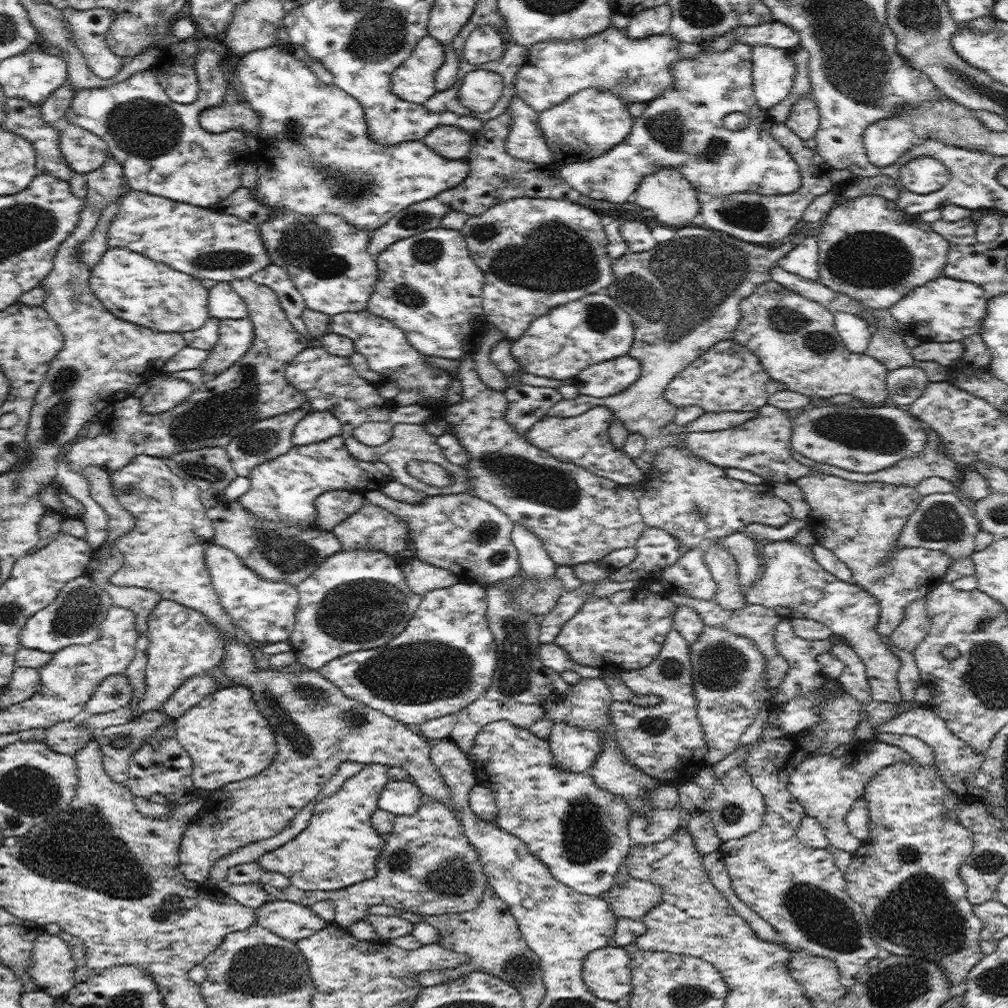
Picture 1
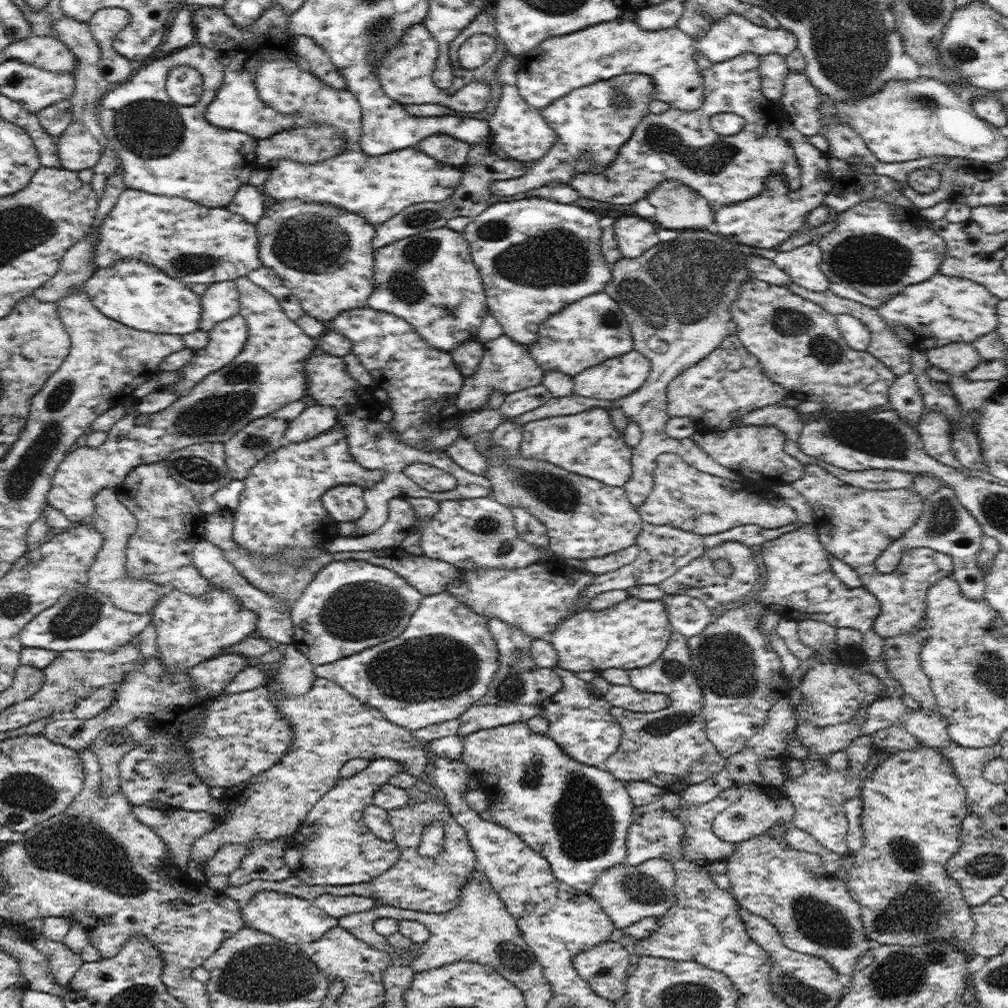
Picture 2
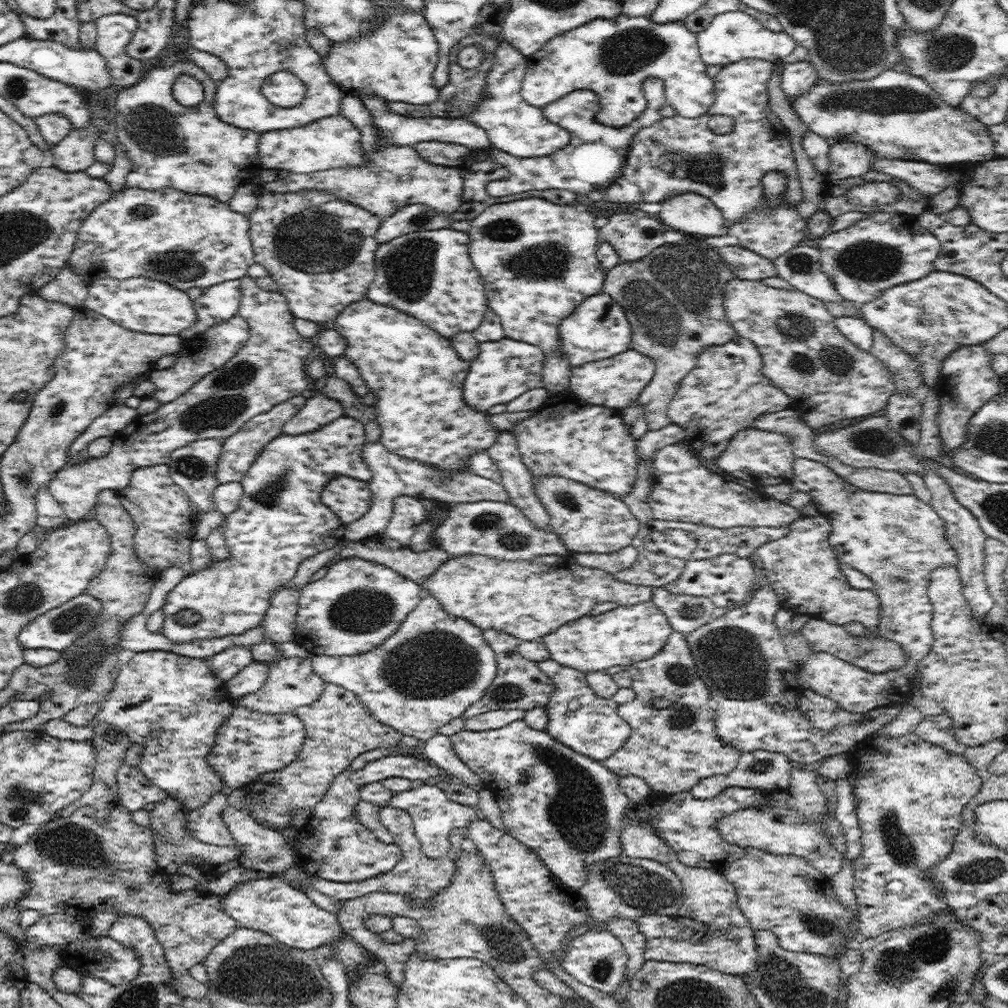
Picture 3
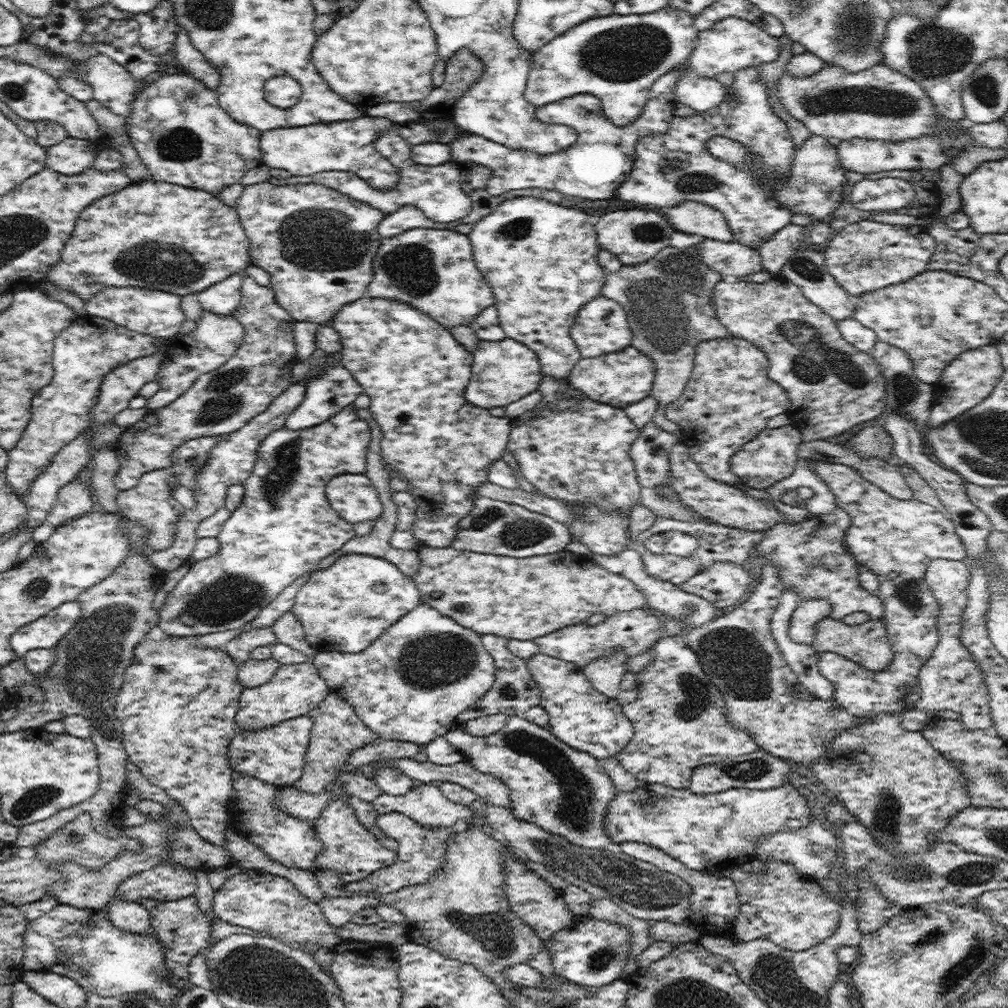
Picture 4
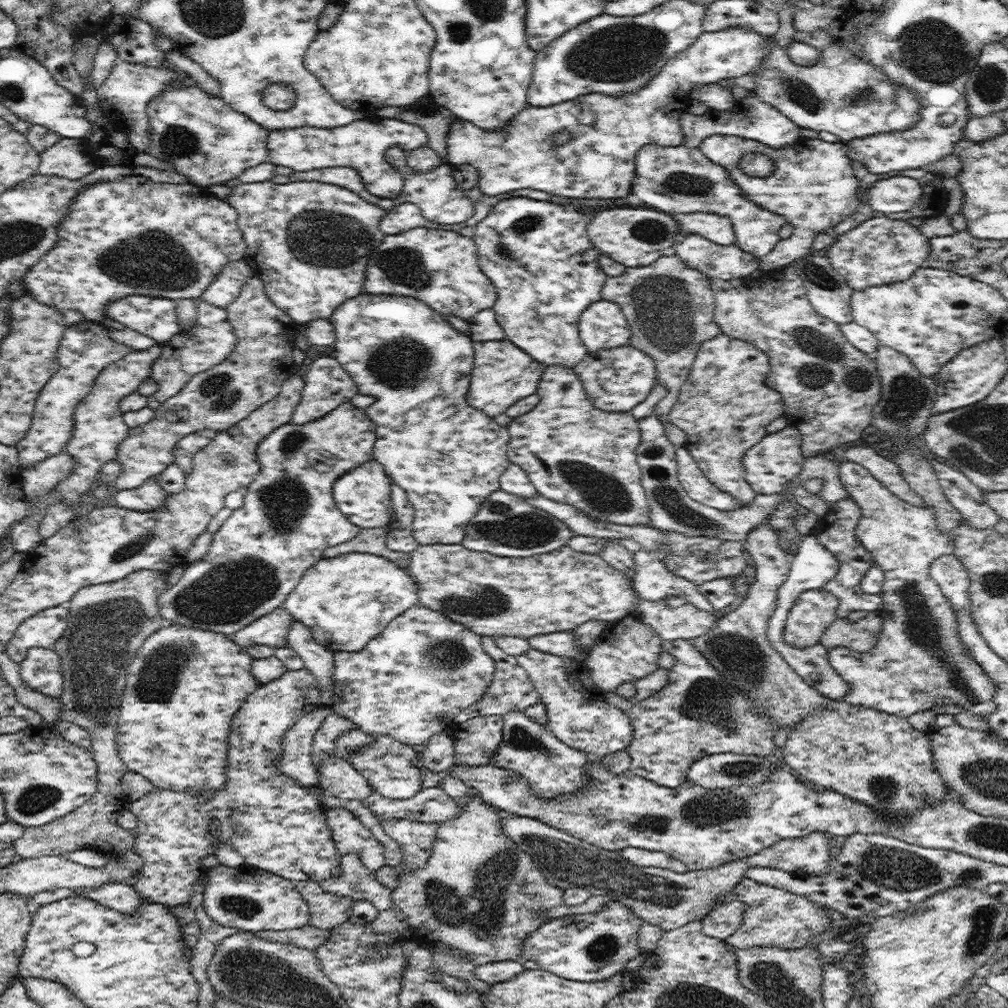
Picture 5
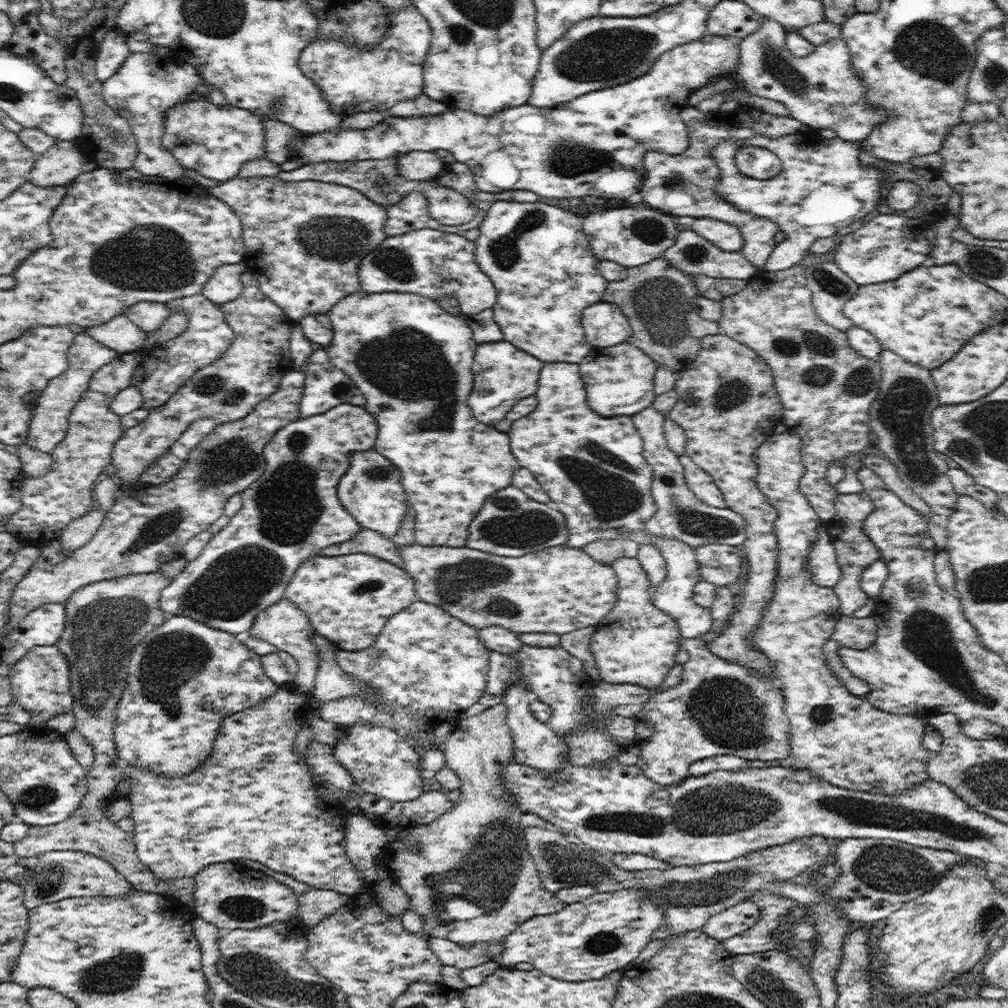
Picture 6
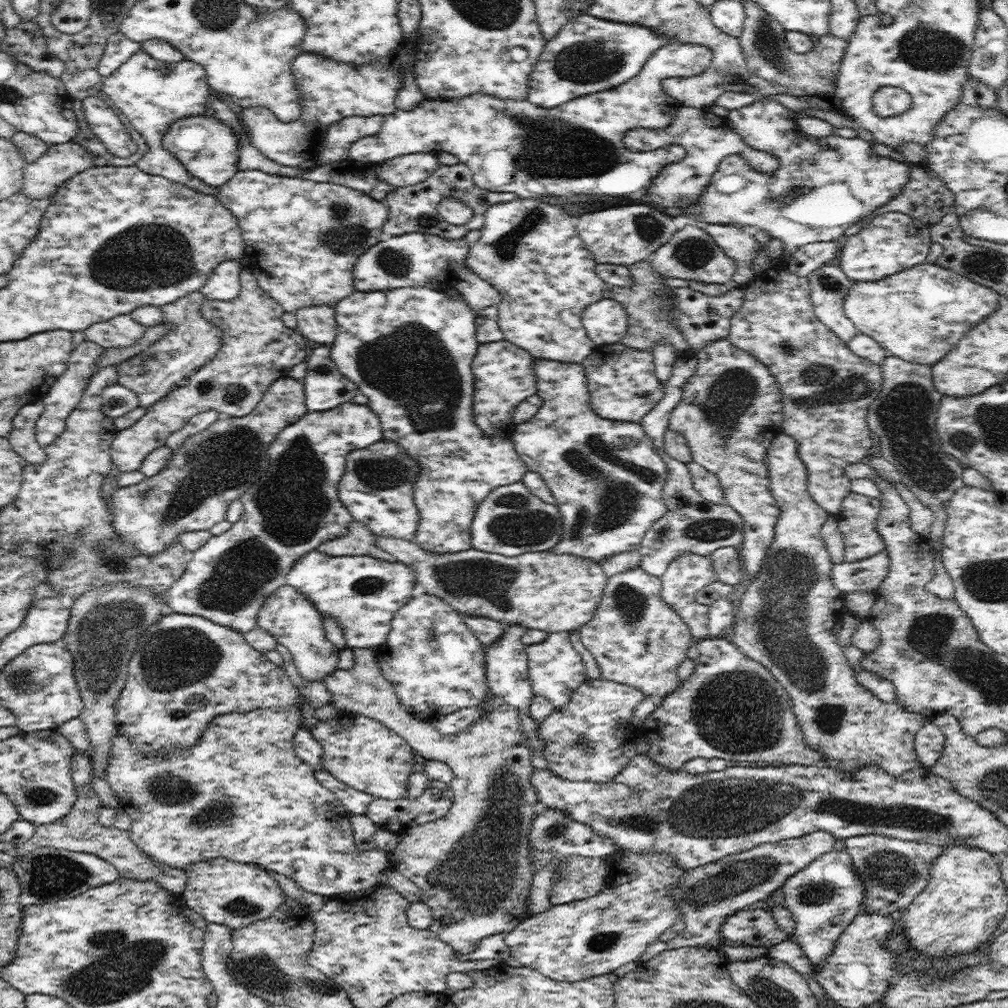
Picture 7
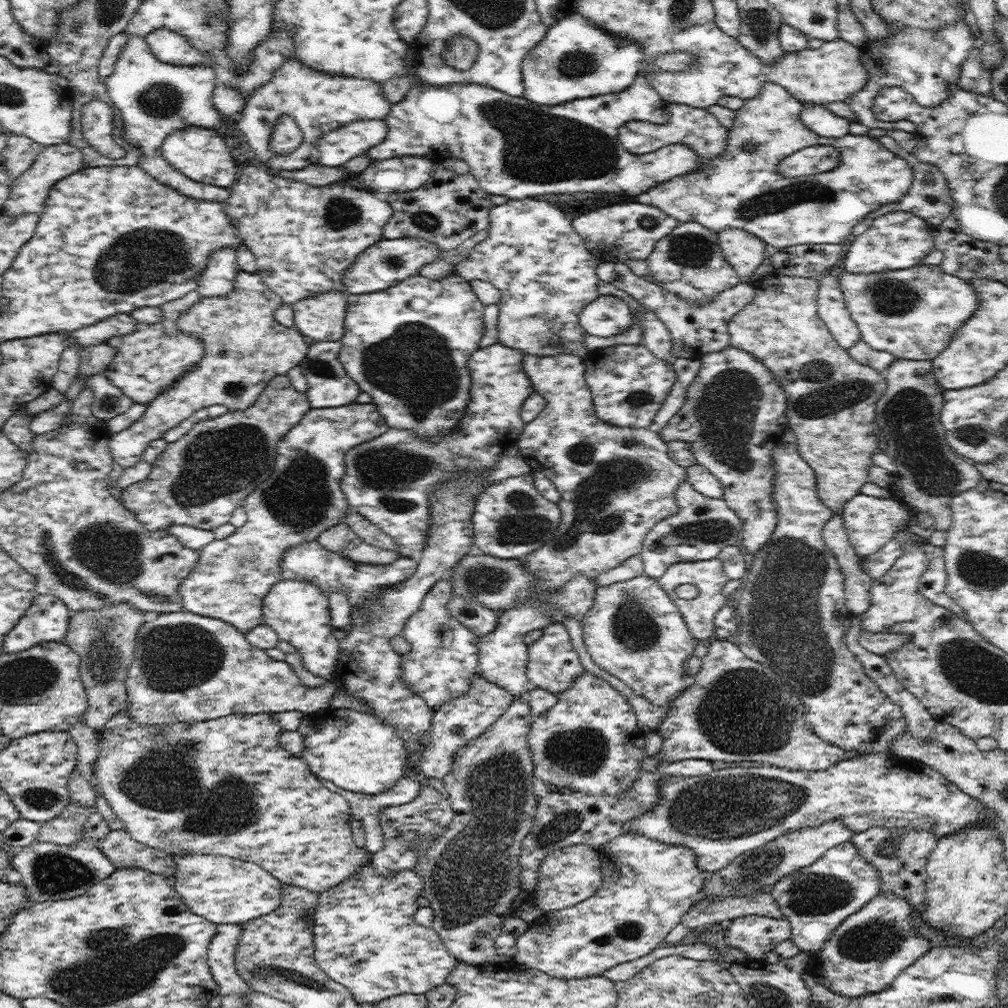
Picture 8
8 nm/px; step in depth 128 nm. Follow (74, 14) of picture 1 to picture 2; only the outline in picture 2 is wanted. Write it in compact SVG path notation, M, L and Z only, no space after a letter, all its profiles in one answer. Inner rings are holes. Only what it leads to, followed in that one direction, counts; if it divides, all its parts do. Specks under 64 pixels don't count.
M108 7L96 11L86 22L96 45L101 49L99 71L112 87L134 74L130 59L117 54L113 48L113 40L130 23L130 19L132 16L125 8Z

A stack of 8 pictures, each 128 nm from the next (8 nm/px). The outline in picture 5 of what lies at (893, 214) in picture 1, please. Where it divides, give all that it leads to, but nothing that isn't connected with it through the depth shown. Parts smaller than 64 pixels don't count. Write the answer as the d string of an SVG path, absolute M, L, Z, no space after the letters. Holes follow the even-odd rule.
M870 218L835 237L828 251L830 264L854 291L908 280L916 269L925 265L931 250L929 238L906 220Z

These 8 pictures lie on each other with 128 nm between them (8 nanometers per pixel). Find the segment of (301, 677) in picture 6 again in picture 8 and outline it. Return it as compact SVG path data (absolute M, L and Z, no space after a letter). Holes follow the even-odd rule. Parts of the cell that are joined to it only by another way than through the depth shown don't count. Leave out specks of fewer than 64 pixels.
M280 580L272 586L263 600L264 624L276 631L279 640L288 642L300 654L301 662L308 672L331 680L340 657L340 641L332 634L328 594L314 584L300 580Z

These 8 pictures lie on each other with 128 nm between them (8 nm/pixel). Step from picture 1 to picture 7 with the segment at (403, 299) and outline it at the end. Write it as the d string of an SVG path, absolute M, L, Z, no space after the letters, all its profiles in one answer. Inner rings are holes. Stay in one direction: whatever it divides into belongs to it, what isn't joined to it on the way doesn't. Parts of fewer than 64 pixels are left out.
M421 232L383 237L356 261L353 267L354 288L362 292L372 292L406 286L426 286L434 278L444 282L453 280L459 294L464 296L466 304L474 312L479 312L488 306L498 305L501 301L500 292L466 265L469 250L470 246L463 238L448 239Z

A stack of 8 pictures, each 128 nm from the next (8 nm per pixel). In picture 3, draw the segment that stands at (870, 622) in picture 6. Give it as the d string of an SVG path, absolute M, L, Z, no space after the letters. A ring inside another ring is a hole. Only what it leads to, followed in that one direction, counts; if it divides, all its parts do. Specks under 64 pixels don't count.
M810 618L810 621L802 627L802 636L806 638L810 648L815 653L827 652L856 667L857 671L870 673L886 673L904 669L909 662L908 654L902 649L902 645L884 639L880 634L872 637L870 632L865 632L863 637L848 634L844 625L836 625L822 619Z

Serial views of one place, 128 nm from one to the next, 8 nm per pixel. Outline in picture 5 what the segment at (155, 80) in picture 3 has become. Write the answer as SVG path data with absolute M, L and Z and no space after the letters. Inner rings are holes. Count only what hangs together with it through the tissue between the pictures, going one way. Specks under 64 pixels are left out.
M198 85L166 87L148 102L147 116L150 122L150 145L148 154L174 165L174 171L188 178L189 183L211 187L238 178L247 168L268 161L269 130L254 120L240 115L228 107L220 96L210 95Z

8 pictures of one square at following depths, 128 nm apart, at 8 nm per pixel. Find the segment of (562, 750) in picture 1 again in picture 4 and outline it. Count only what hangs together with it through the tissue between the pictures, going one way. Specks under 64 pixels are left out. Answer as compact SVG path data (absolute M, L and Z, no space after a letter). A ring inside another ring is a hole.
M542 653L532 656L526 662L542 691L539 705L548 713L548 727L556 738L569 747L588 752L601 762L606 758L611 759L626 747L634 736L632 722L624 716L623 706L616 699L598 692L588 682L581 667Z

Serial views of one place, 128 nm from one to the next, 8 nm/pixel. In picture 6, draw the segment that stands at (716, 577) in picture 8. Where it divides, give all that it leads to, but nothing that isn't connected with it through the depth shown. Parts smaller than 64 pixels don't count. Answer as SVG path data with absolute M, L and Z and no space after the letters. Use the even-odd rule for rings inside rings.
M646 529L640 530L639 532L623 534L622 538L633 540L639 545L642 545L643 540L657 544L659 552L666 562L667 578L658 589L652 590L654 606L660 608L662 612L668 613L668 616L672 616L676 620L682 639L710 637L712 622L714 622L711 610L710 608L699 606L692 598L694 585L701 581L700 566L698 566L696 561L693 548L682 542L682 540L676 540L676 538L650 536L649 531Z

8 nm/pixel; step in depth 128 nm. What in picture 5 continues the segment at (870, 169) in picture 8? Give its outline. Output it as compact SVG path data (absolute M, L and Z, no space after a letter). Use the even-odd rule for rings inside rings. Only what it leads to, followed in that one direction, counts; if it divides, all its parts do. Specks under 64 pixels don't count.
M815 134L808 137L803 135L794 144L774 150L756 140L742 139L734 135L712 135L702 141L701 151L713 163L727 170L748 199L770 212L782 215L785 222L792 225L789 238L780 240L772 252L761 258L759 268L762 271L790 265L792 261L812 252L814 237L822 231L827 232L834 228L838 221L856 212L860 204L860 184L854 177L852 161L844 142L826 142ZM750 152L764 154L774 160L775 170L765 178L745 174L738 164L740 158Z

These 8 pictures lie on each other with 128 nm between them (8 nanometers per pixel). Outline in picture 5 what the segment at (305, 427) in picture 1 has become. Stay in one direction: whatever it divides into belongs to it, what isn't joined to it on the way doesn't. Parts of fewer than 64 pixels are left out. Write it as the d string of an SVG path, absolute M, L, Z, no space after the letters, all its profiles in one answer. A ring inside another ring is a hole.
M330 356L317 357L308 370L305 370L305 385L302 391L301 401L298 403L291 422L294 424L308 424L312 420L318 420L332 412L334 408L350 401L358 394L358 387L352 377L342 368L342 365Z

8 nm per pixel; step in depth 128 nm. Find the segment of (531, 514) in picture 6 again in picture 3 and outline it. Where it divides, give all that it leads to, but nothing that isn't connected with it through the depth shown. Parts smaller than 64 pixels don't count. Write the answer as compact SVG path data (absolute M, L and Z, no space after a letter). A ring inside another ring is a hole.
M493 500L453 503L447 518L435 528L431 543L433 548L446 552L452 559L465 555L483 555L510 563L547 555L563 556L570 552L553 531L537 530L522 515L520 508L504 501Z

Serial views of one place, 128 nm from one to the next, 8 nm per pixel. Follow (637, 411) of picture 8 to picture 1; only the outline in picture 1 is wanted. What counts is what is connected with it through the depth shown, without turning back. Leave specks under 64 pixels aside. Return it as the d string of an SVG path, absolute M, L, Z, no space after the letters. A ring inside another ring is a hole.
M628 354L584 368L575 376L575 385L582 394L605 398L630 387L640 373L640 360Z

